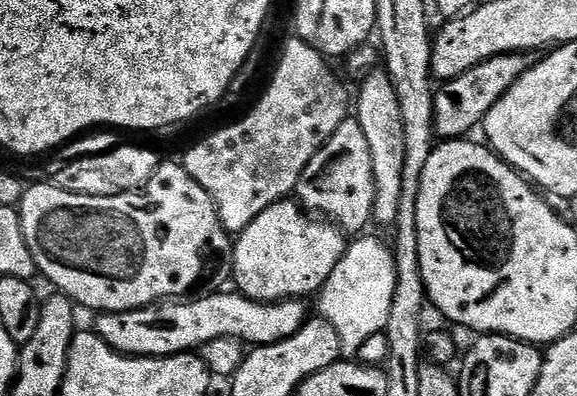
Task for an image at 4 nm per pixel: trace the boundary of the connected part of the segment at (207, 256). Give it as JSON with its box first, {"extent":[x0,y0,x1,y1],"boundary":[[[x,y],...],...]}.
{"extent":[20,161,234,313],"boundary":[[[166,161],[159,162],[156,173],[153,177],[147,181],[145,187],[141,188],[139,191],[129,191],[128,193],[120,193],[119,195],[113,195],[112,197],[92,197],[91,195],[81,195],[80,193],[68,193],[64,189],[54,186],[53,182],[46,181],[46,183],[38,183],[35,187],[27,186],[22,193],[22,201],[20,204],[20,214],[22,216],[22,232],[24,233],[24,241],[28,241],[28,249],[32,253],[32,257],[36,261],[38,266],[38,275],[41,278],[46,278],[48,282],[54,286],[61,294],[67,295],[70,299],[74,300],[75,304],[79,308],[87,307],[88,310],[94,311],[93,313],[121,313],[122,311],[135,311],[141,307],[149,307],[159,301],[170,301],[175,297],[185,296],[187,293],[185,291],[190,291],[193,287],[206,286],[206,289],[210,289],[213,283],[222,283],[231,278],[234,269],[234,245],[232,242],[231,232],[227,231],[222,225],[222,219],[218,215],[218,210],[216,205],[212,201],[212,197],[208,197],[208,193],[204,193],[204,189],[200,185],[196,185],[196,181],[192,181],[190,174],[186,172],[186,168],[182,166],[181,162],[174,161],[174,163],[166,163]]]}

